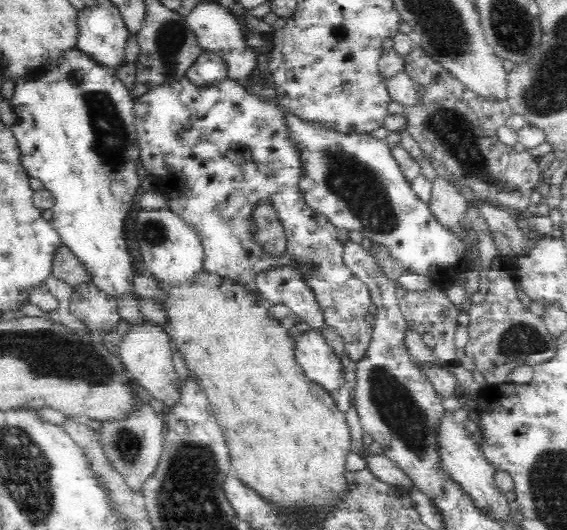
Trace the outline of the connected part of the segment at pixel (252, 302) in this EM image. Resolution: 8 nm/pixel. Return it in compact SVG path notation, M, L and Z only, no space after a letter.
M203 269L176 284L156 281L157 289L161 291L160 304L166 313L163 329L184 359L189 377L206 394L213 417L230 447L230 461L238 471L238 477L264 495L264 499L278 505L332 503L344 489L350 430L345 413L337 408L333 397L308 378L297 362L295 329L288 330L280 319L272 318L271 305L262 294L254 293L250 291L250 285L247 287L228 277Z

